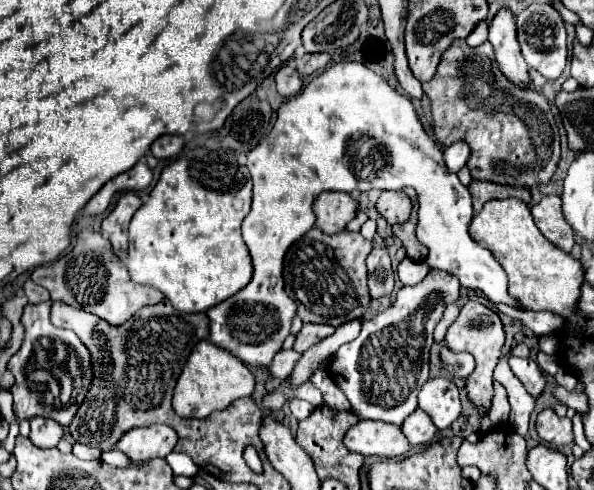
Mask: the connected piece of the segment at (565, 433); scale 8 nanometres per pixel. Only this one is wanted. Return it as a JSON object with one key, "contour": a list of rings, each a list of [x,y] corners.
{"contour":[[[542,410],[536,418],[536,432],[544,442],[554,446],[566,446],[574,442],[572,422],[568,418],[558,418],[554,410]]]}

